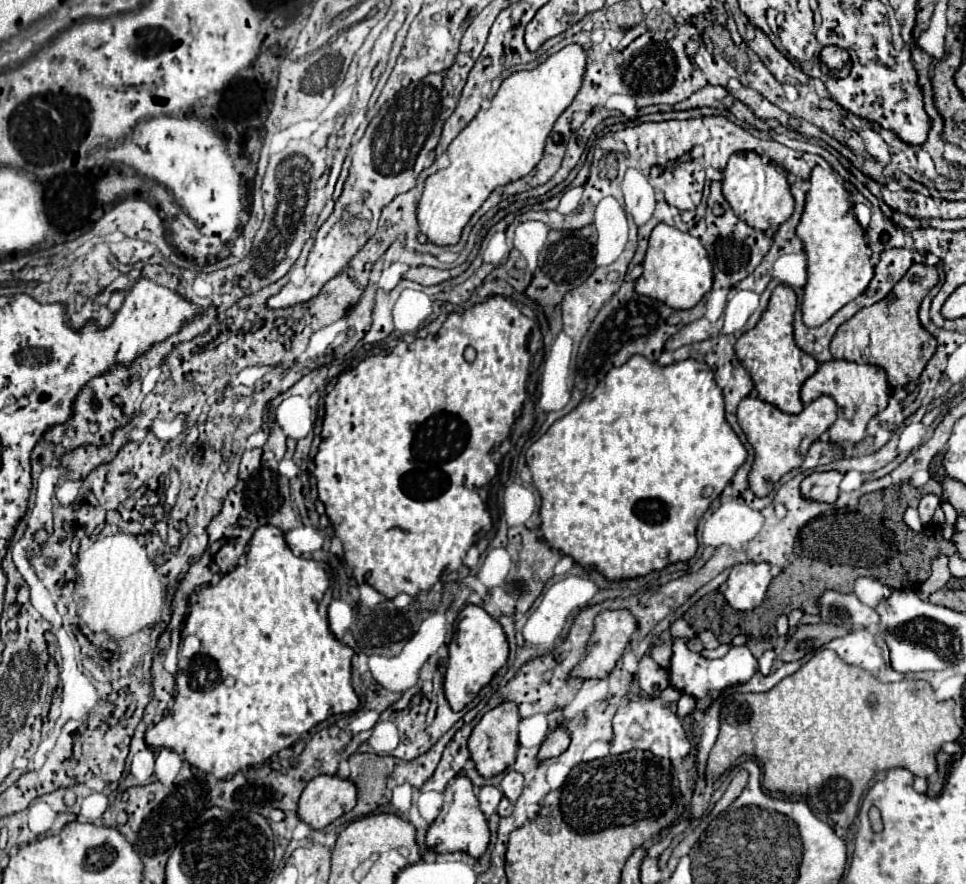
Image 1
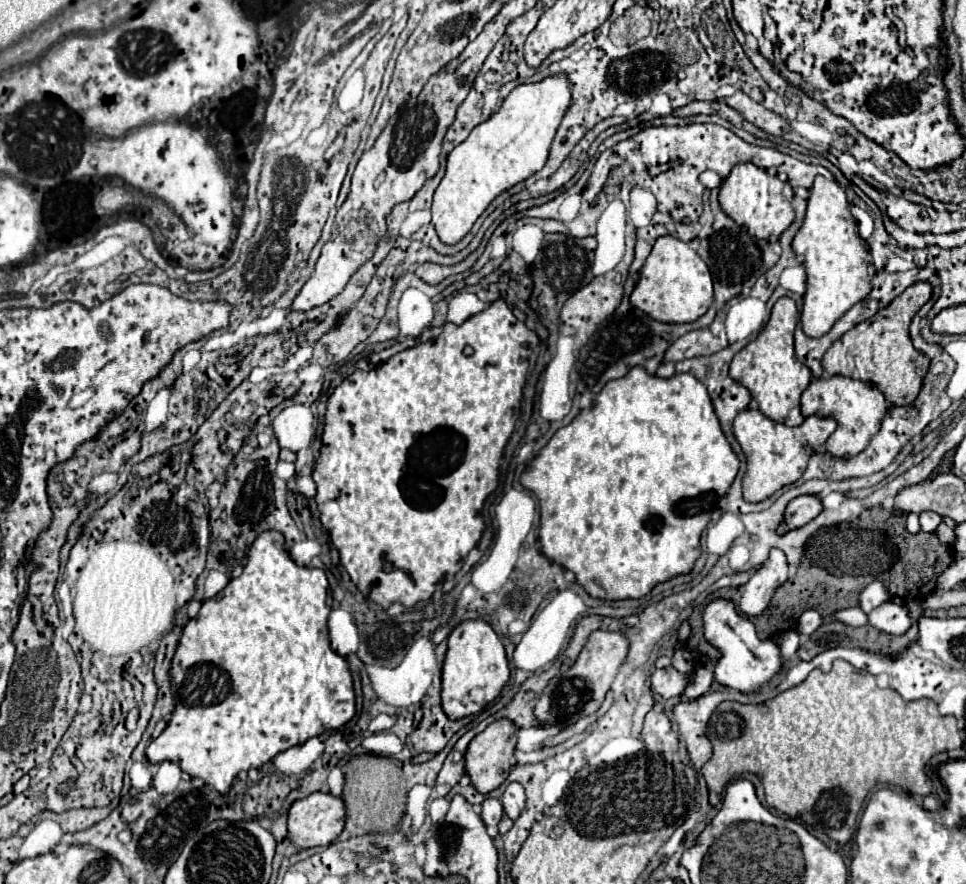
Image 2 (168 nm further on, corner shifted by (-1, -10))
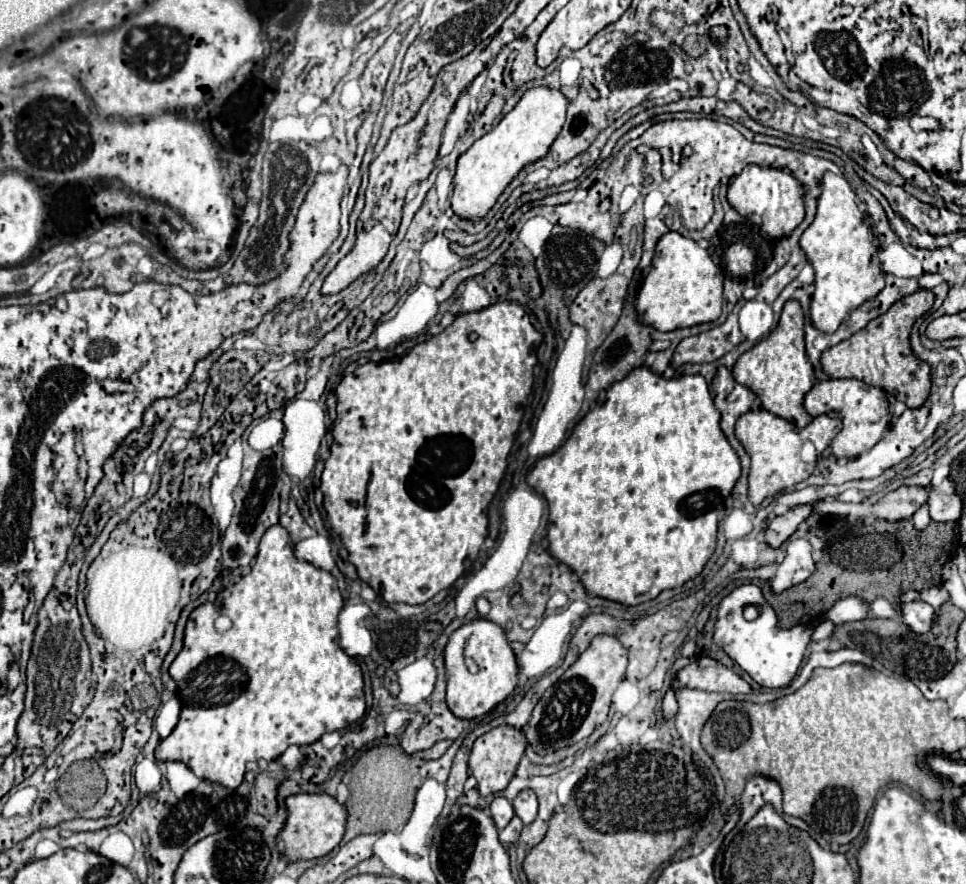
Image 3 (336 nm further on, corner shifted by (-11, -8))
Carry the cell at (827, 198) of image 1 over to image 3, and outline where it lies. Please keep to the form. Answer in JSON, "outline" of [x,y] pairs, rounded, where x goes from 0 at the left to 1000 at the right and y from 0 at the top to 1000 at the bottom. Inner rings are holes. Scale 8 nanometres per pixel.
{"outline":[[[854,195],[852,217],[850,217],[848,231],[846,231],[846,244],[840,251],[840,256],[829,265],[827,276],[844,305],[844,330],[840,335],[840,353],[837,355],[840,355],[840,364],[846,373],[858,376],[858,378],[864,376],[879,353],[883,353],[887,346],[902,339],[916,326],[916,308],[912,305],[912,299],[908,292],[910,281],[908,281],[906,267],[904,267],[902,258],[895,253],[893,242],[887,233],[887,222],[873,197]]]}

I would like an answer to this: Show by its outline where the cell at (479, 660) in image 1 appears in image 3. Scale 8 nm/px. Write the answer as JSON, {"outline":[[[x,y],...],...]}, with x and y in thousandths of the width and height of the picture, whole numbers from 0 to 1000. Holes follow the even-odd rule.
{"outline":[[[494,699],[471,713],[461,731],[463,758],[463,796],[473,812],[494,812],[519,796],[535,776],[535,747],[523,722],[519,708],[508,701]],[[483,747],[494,753],[492,760],[483,756]]]}

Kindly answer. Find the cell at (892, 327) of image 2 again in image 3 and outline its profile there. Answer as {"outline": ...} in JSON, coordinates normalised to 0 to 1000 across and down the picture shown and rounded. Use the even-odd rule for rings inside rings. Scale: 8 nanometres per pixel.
{"outline":[[[949,328],[947,333],[929,339],[916,355],[902,362],[893,373],[866,391],[856,394],[850,400],[852,421],[858,428],[887,428],[900,437],[924,446],[929,452],[937,455],[939,462],[951,462],[962,448],[964,416],[947,405],[945,396],[941,396],[941,373],[951,357],[966,348],[966,339],[968,335],[964,328]]]}

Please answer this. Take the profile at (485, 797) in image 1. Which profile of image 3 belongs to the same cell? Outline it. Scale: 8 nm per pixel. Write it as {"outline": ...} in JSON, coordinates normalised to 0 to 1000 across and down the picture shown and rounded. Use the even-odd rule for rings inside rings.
{"outline":[[[514,900],[514,903],[508,907],[506,914],[508,914],[508,921],[510,921],[512,934],[514,934],[517,939],[521,939],[521,937],[527,932],[527,928],[533,922],[531,910],[529,910],[525,903],[521,903],[521,900]]]}

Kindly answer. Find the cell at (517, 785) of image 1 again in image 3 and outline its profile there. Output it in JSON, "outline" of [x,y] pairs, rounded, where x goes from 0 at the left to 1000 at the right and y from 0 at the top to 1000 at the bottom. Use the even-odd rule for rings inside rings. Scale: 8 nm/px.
{"outline":[[[539,894],[531,905],[533,921],[541,928],[541,932],[550,932],[556,923],[556,903],[552,894]]]}

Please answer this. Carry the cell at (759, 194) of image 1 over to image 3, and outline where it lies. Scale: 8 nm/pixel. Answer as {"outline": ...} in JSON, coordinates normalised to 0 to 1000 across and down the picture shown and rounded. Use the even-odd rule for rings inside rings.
{"outline":[[[782,186],[771,188],[767,197],[755,204],[753,226],[772,248],[780,243],[780,253],[781,251],[782,255],[785,253],[789,264],[797,269],[817,267],[833,244],[831,215],[815,190],[803,191],[799,188],[789,189]]]}

